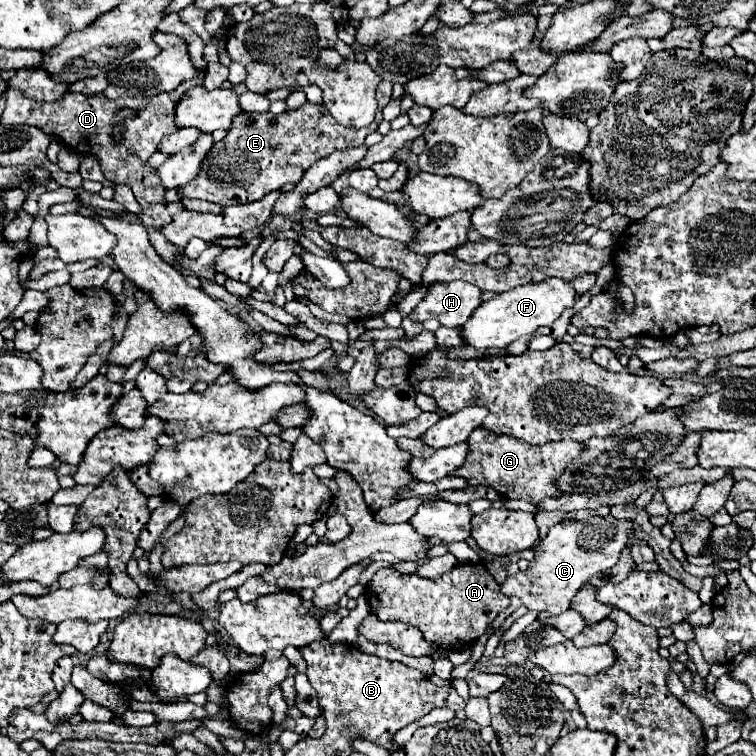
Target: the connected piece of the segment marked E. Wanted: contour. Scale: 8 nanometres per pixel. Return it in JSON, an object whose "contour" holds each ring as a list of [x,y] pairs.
{"contour":[[[382,80],[376,88],[376,120],[372,120],[368,128],[340,126],[322,104],[316,106],[310,102],[306,102],[300,110],[286,110],[282,114],[242,112],[232,122],[226,138],[212,146],[204,158],[200,174],[196,174],[196,180],[178,188],[178,196],[214,202],[224,208],[232,204],[256,202],[268,192],[280,190],[284,184],[298,184],[304,170],[310,168],[316,160],[332,154],[334,150],[362,146],[364,138],[382,122],[380,112],[390,102],[390,94],[392,84]]]}

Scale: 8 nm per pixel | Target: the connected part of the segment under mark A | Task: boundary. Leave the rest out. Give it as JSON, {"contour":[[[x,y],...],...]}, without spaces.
{"contour":[[[456,564],[452,570],[442,574],[438,580],[428,580],[418,574],[400,574],[394,568],[380,568],[374,578],[366,584],[366,598],[370,610],[380,620],[398,620],[416,626],[424,640],[438,646],[440,650],[464,650],[464,646],[474,644],[492,624],[492,620],[510,606],[510,598],[500,594],[498,582],[486,570],[484,564]]]}

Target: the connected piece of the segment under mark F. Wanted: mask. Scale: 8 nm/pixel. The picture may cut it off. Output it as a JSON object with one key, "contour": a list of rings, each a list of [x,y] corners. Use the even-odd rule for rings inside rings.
{"contour":[[[548,278],[544,282],[532,282],[502,292],[492,300],[476,308],[474,316],[464,324],[462,338],[474,348],[506,348],[520,336],[534,334],[542,326],[550,326],[566,308],[576,304],[576,290],[572,282],[560,278]]]}

